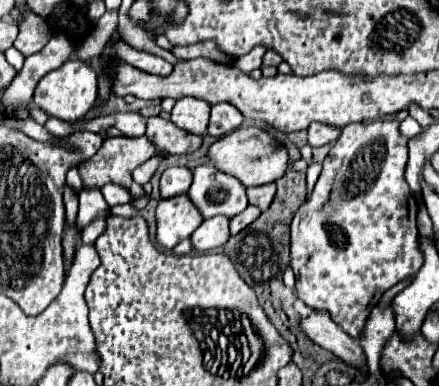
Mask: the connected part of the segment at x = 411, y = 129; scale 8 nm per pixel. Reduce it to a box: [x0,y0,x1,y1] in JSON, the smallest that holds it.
[399,116,422,139]

